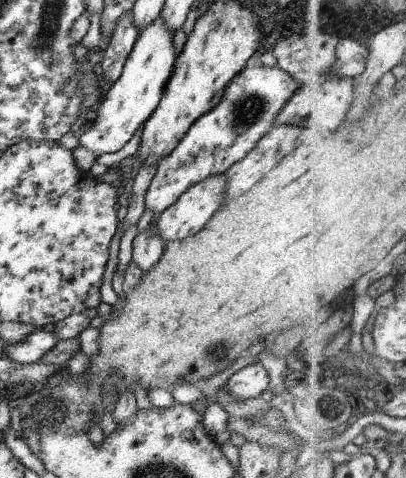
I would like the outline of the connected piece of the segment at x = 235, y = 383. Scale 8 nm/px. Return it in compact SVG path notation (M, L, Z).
M254 363L235 371L219 388L239 401L259 397L269 387L267 383L267 372L260 363Z

